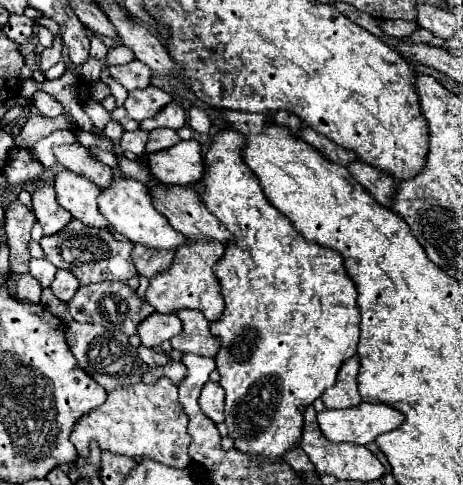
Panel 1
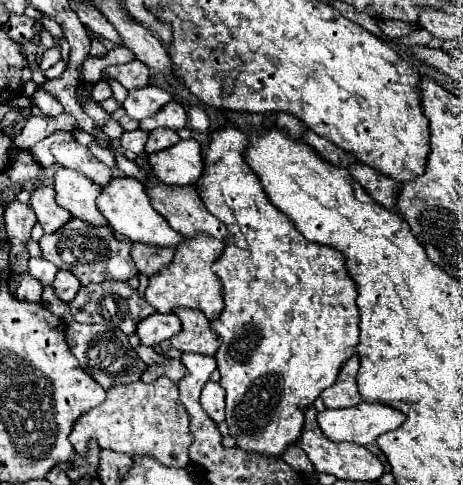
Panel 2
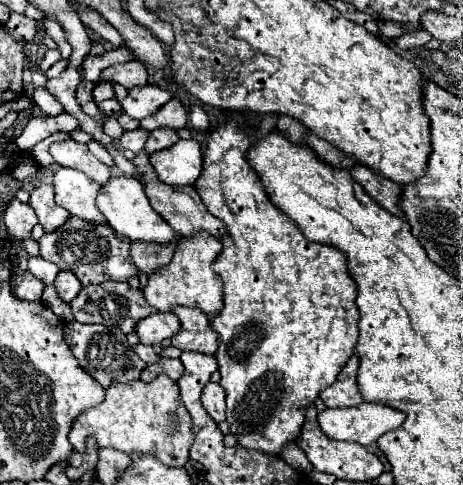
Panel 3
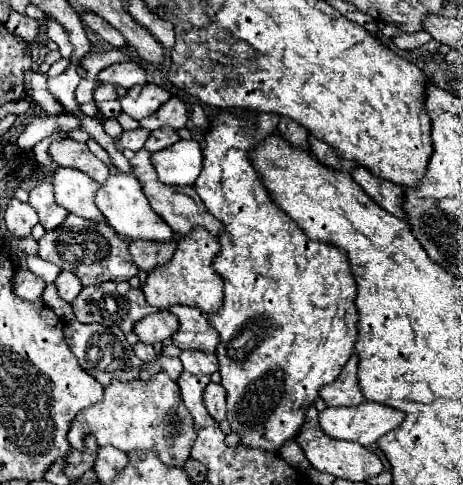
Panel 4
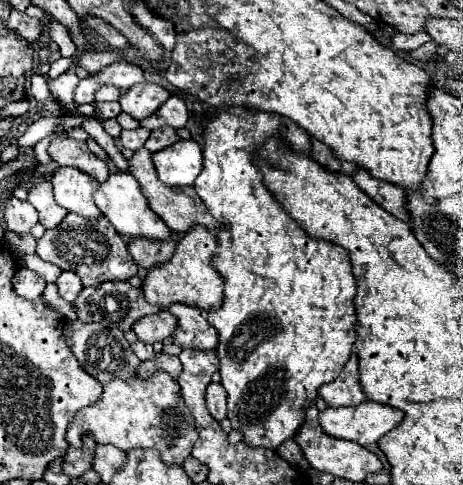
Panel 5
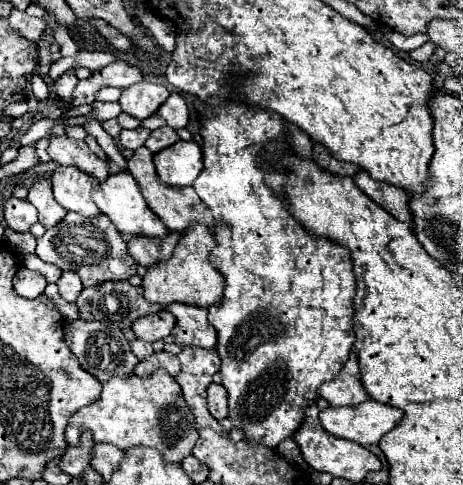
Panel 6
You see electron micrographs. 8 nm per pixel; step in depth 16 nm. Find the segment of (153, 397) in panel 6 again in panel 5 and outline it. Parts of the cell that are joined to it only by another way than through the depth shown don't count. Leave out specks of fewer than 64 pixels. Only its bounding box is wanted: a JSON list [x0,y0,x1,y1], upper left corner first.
[66,370,196,466]

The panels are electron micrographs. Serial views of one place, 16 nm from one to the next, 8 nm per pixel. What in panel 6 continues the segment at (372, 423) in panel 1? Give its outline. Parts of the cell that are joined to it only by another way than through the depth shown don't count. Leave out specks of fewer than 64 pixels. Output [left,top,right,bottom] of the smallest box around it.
[320,400,404,448]

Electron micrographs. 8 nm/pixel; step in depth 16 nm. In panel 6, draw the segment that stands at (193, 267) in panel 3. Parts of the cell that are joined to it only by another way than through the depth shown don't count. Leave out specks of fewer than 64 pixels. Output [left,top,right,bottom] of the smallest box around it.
[142,224,224,310]

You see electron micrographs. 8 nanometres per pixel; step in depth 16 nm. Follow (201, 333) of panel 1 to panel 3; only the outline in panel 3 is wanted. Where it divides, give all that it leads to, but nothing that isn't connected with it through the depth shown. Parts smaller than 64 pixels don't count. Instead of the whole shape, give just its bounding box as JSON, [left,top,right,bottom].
[172,308,218,354]

